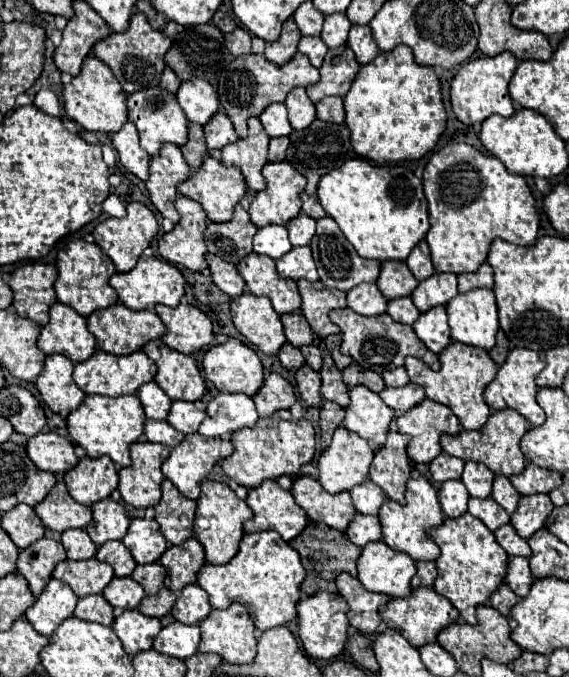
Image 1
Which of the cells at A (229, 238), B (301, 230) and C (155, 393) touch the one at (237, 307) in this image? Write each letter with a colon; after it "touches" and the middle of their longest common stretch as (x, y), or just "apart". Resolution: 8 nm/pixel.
A: apart
B: apart
C: apart

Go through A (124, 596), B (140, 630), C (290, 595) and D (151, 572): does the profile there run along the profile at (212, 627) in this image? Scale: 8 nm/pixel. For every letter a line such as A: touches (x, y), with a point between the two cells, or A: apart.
A: apart
B: apart
C: touches (243, 606)
D: apart

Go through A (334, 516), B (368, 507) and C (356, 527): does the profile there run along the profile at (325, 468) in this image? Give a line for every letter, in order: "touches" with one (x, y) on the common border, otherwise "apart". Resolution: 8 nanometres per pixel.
A: touches (327, 490)
B: touches (359, 484)
C: apart

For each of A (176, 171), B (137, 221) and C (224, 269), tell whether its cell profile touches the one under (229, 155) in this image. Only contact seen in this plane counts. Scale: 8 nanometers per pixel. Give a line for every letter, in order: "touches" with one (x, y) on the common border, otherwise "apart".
A: apart
B: apart
C: apart

